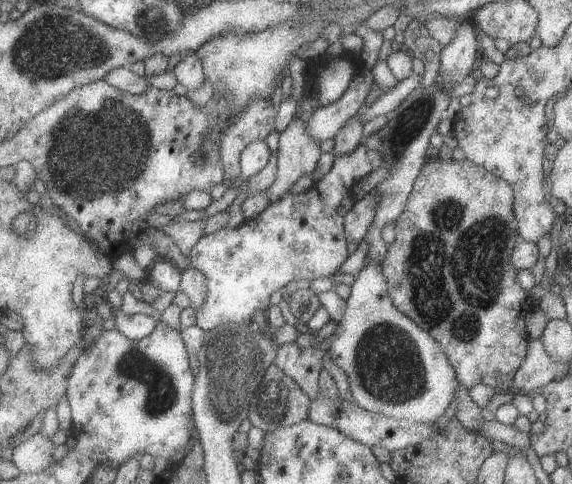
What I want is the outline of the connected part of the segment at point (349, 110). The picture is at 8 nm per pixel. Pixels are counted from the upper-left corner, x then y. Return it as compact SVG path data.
M367 69L360 70L351 82L350 88L343 97L331 105L320 107L308 117L309 131L320 142L326 138L335 138L343 126L365 106L364 98L374 81L374 75Z

